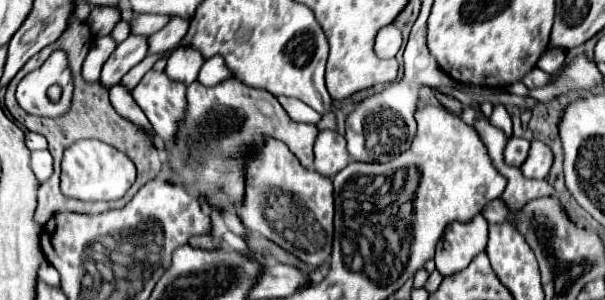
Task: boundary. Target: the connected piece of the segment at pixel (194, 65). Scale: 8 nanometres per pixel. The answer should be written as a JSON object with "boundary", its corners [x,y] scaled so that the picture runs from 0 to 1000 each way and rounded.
{"boundary":[[[288,167],[278,193],[278,213],[274,213],[274,247],[284,260],[284,267],[294,267],[301,280],[317,280],[327,253],[327,233],[331,220],[337,213],[337,193],[334,180],[327,180],[324,167]]]}

